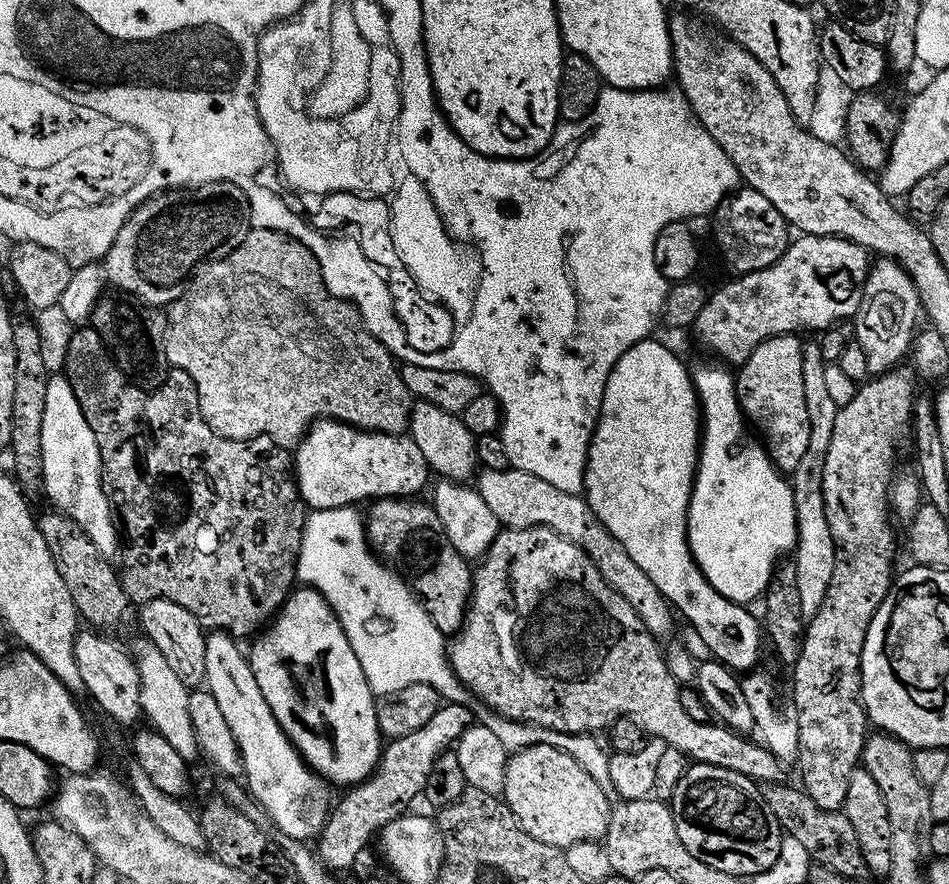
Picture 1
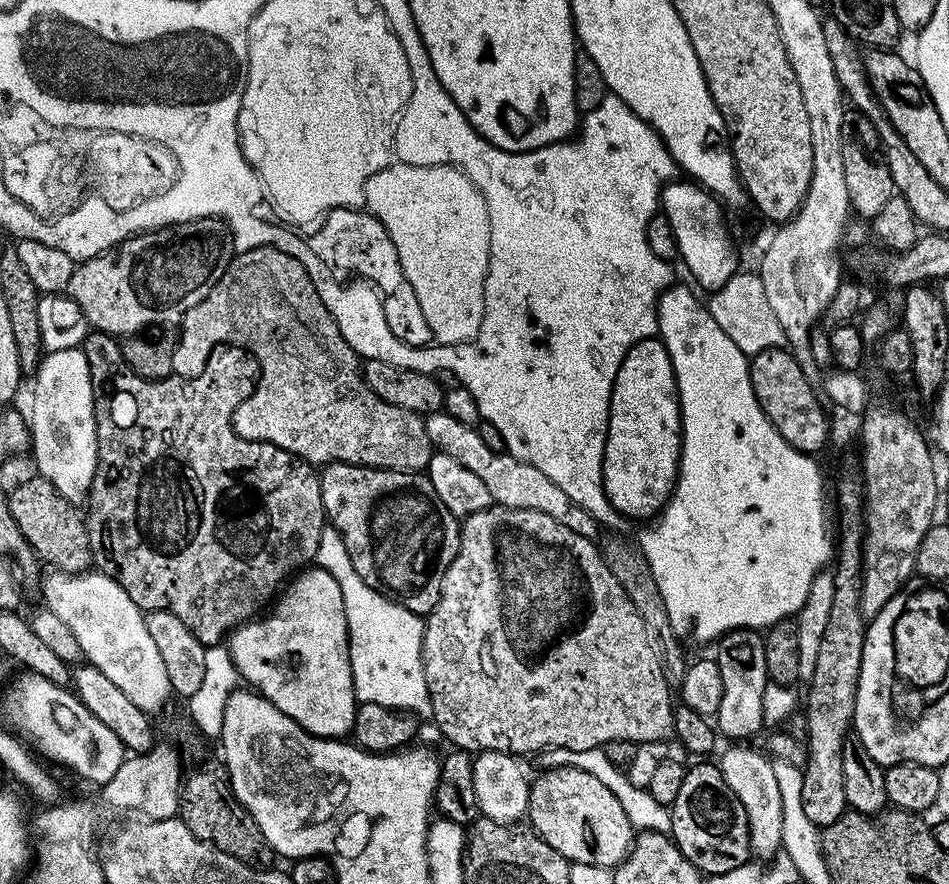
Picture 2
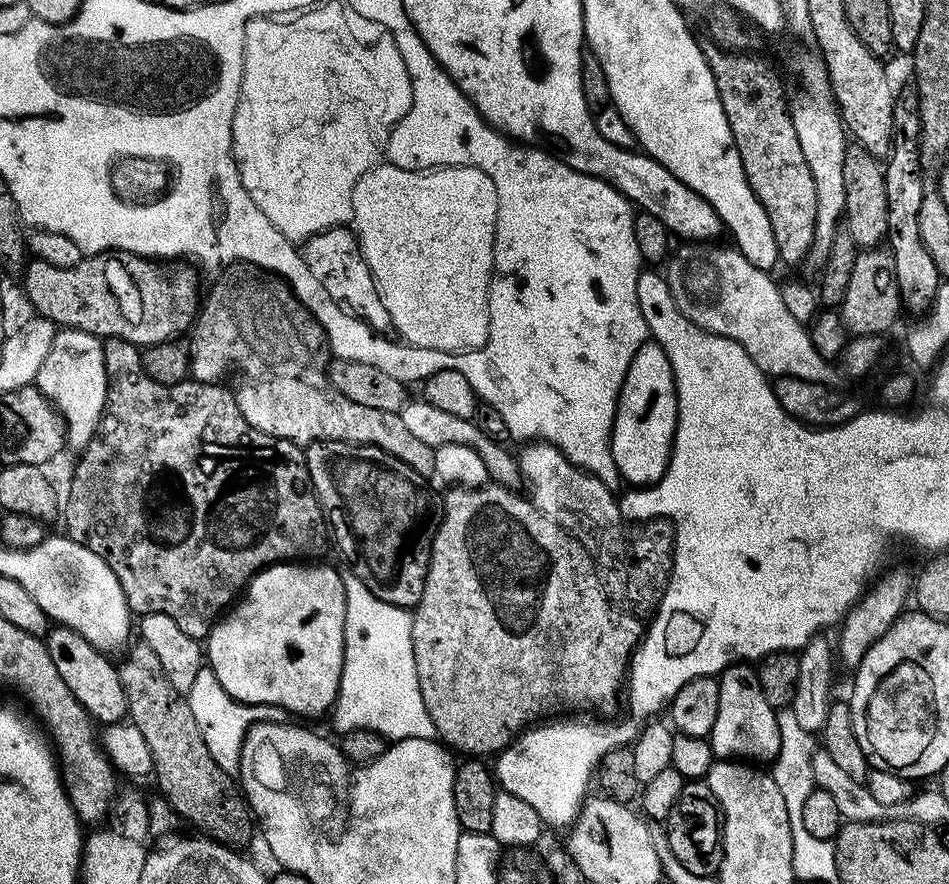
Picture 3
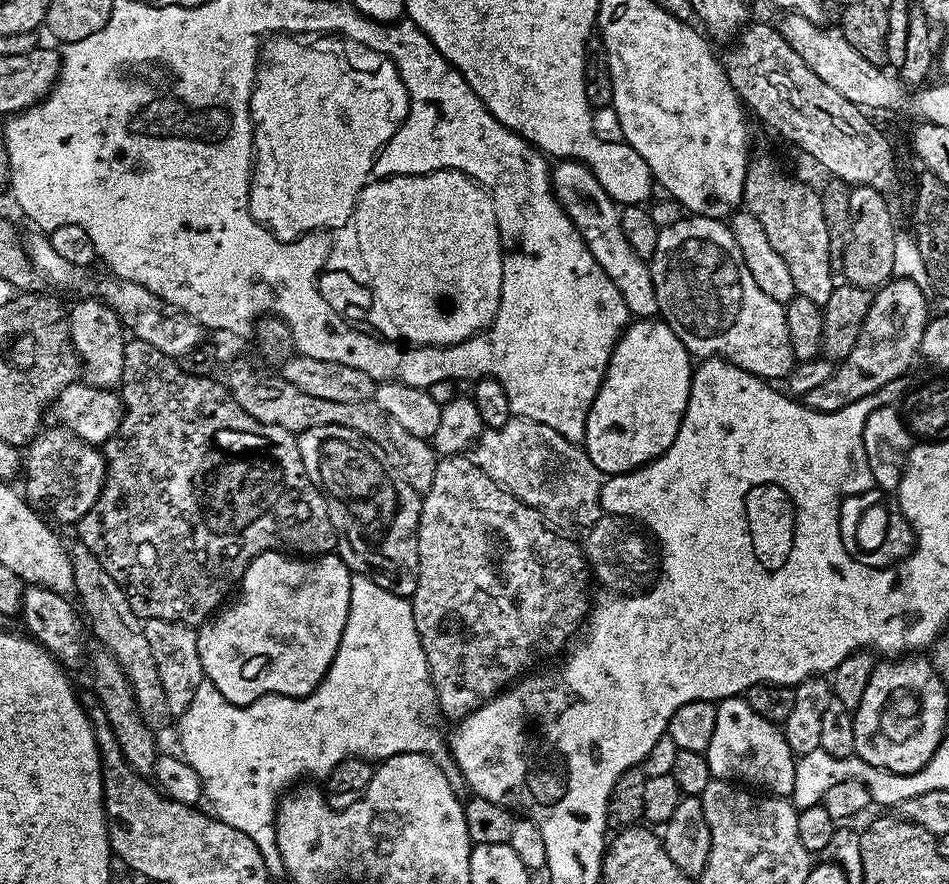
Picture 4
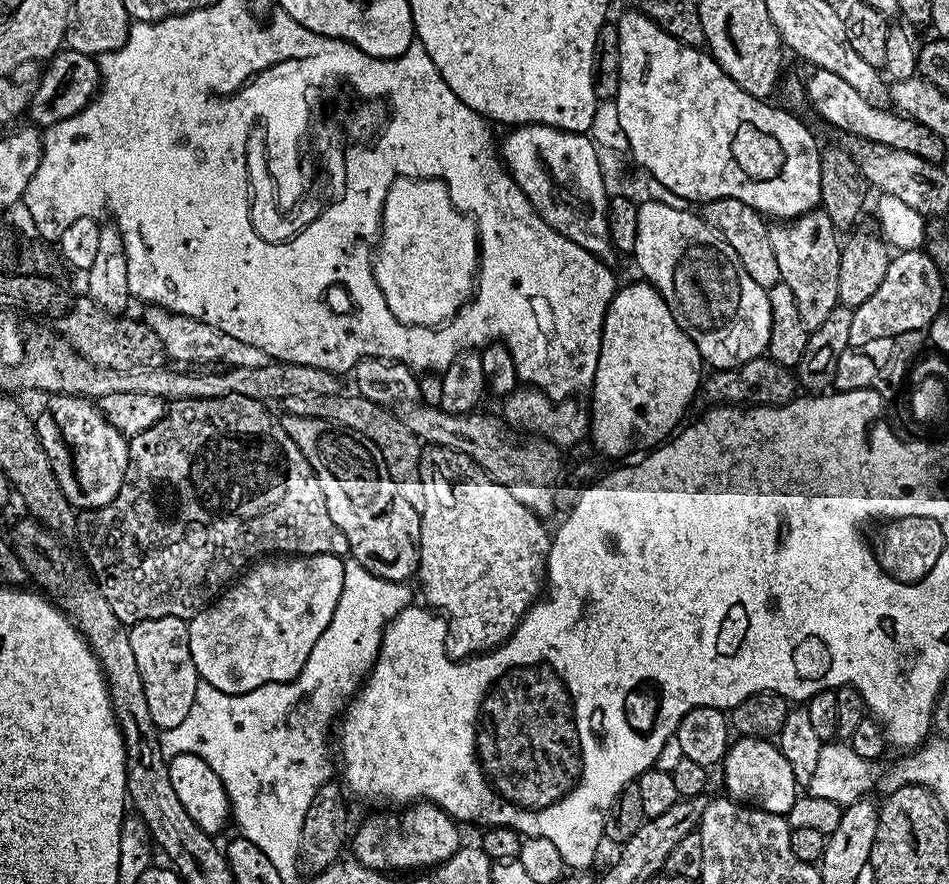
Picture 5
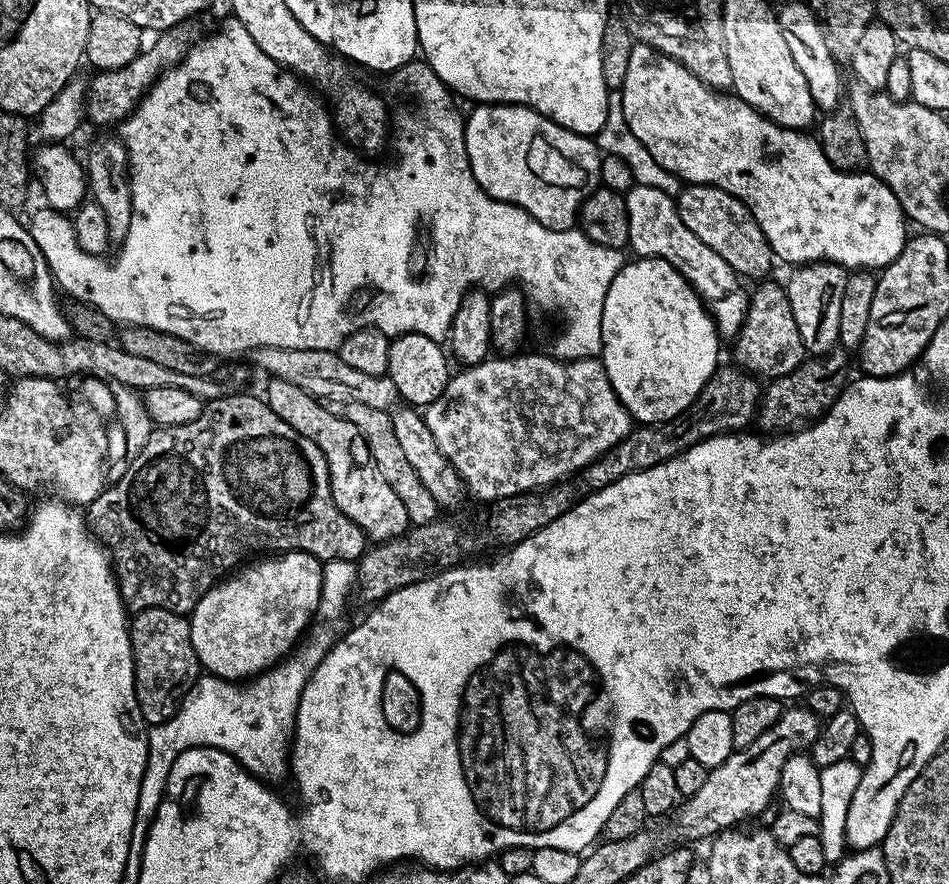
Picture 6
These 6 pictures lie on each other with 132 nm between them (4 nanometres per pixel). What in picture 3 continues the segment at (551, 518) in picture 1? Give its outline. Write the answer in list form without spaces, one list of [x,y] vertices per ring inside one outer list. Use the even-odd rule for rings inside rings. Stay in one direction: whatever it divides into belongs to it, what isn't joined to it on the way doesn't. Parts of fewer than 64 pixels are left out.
[[[423,398],[417,400],[409,399],[399,413],[402,423],[406,426],[406,430],[410,430],[410,434],[414,434],[414,438],[418,438],[422,442],[426,442],[434,449],[441,448],[447,444],[457,444],[458,446],[470,446],[470,450],[478,450],[478,454],[482,454],[482,462],[486,462],[486,470],[489,477],[495,483],[505,487],[515,489],[516,483],[519,485],[522,480],[522,468],[518,463],[517,457],[507,452],[508,448],[503,444],[496,444],[490,440],[479,429],[475,419],[463,420],[457,415],[451,415],[447,411],[438,410],[432,406],[430,402]]]

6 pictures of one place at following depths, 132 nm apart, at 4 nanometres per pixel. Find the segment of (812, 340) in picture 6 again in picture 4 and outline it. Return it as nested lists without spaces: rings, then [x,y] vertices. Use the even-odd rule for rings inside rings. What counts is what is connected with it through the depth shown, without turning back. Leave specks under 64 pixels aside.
[[[753,155],[748,161],[743,207],[754,214],[758,222],[762,222],[766,238],[770,238],[774,250],[778,250],[782,262],[786,262],[790,275],[794,277],[797,293],[823,306],[832,293],[834,273],[830,266],[829,235],[826,232],[820,195],[816,188],[814,190],[810,185],[787,176],[783,166],[772,156]]]

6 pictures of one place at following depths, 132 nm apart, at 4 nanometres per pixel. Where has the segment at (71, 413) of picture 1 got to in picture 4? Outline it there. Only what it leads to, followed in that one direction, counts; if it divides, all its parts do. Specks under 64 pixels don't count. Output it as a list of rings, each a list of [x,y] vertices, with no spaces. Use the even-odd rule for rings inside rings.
[[[80,298],[77,301],[67,317],[69,338],[79,356],[83,379],[94,388],[115,389],[122,378],[126,329],[119,314],[104,301],[95,298]]]

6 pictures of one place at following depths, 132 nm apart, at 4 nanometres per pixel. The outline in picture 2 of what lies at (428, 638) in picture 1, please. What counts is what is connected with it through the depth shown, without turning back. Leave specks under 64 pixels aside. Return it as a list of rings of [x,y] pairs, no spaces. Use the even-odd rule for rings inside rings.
[[[325,526],[322,530],[315,563],[334,574],[338,586],[342,586],[342,602],[348,619],[348,653],[357,701],[411,710],[420,718],[431,717],[432,703],[422,666],[425,621],[378,594],[358,578],[358,570],[354,570],[350,554],[346,554],[346,546],[336,528]]]

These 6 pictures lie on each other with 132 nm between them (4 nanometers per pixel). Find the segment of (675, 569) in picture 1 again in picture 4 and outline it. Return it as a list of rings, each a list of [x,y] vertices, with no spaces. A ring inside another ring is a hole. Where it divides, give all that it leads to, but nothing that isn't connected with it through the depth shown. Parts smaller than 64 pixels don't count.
[[[636,318],[620,335],[604,381],[590,406],[582,447],[605,477],[643,468],[672,445],[692,385],[693,357],[660,318]],[[743,695],[727,696],[716,704],[716,725],[706,755],[710,774],[717,780],[743,782],[774,796],[791,797],[797,757],[792,755],[783,731],[762,718]]]

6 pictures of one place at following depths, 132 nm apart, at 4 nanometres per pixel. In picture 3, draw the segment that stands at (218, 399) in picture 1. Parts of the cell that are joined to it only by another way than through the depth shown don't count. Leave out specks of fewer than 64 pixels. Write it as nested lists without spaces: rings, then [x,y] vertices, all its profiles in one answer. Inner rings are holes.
[[[243,262],[229,263],[220,274],[213,282],[208,296],[206,292],[198,309],[199,323],[208,324],[209,332],[205,344],[192,344],[190,376],[195,383],[214,384],[223,381],[224,371],[236,367],[241,372],[240,385],[234,388],[236,405],[242,418],[246,418],[254,430],[262,430],[262,434],[270,434],[274,438],[289,440],[301,446],[313,444],[316,440],[372,444],[388,456],[406,462],[406,466],[410,466],[420,476],[435,477],[436,449],[414,438],[414,434],[406,430],[399,414],[352,404],[350,398],[338,394],[338,390],[332,388],[325,371],[330,363],[330,349],[322,326],[314,319],[312,311],[296,297],[286,280],[275,272],[265,272],[254,264]]]

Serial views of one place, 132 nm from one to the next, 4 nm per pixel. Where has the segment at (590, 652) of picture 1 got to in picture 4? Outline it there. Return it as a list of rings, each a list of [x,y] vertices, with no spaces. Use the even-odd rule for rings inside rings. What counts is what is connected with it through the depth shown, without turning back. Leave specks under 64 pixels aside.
[[[467,455],[445,456],[437,459],[434,482],[430,482],[430,490],[423,493],[420,502],[420,525],[418,526],[420,573],[418,574],[416,593],[410,599],[414,614],[414,626],[418,630],[418,638],[422,642],[422,650],[426,654],[428,675],[431,676],[432,685],[436,691],[439,711],[443,715],[445,712],[452,719],[452,722],[463,720],[475,708],[482,707],[493,696],[499,696],[505,688],[515,684],[525,674],[531,673],[539,665],[536,664],[539,660],[548,660],[551,656],[556,655],[559,657],[573,643],[577,633],[581,631],[582,625],[590,615],[590,596],[588,600],[589,561],[586,559],[586,554],[584,556],[583,550],[568,536],[571,535],[561,534],[544,517],[539,516],[534,509],[523,504],[518,497],[510,495],[502,486],[498,486]]]

